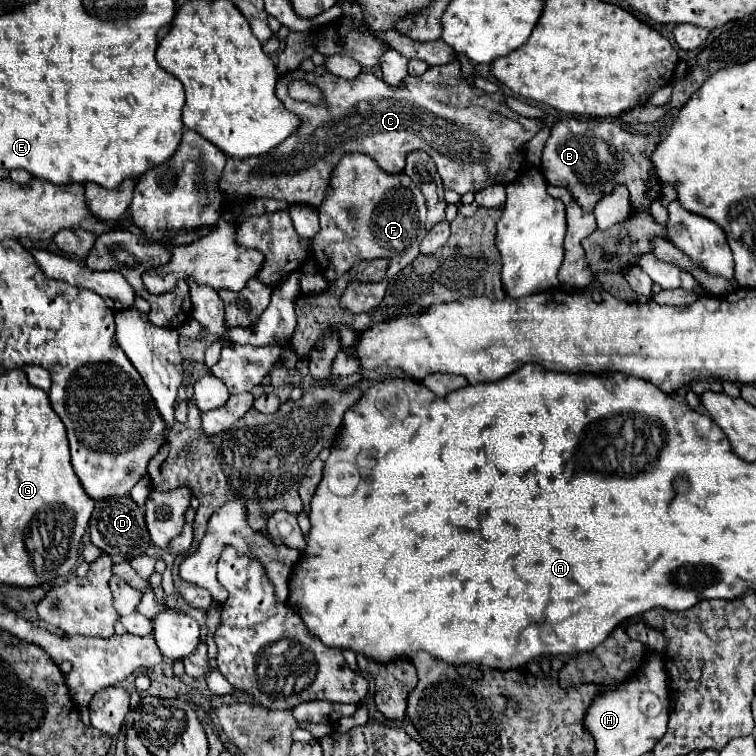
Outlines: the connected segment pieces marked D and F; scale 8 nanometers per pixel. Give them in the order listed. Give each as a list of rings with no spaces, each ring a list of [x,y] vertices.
[[[115,497],[115,499],[101,499],[95,503],[93,517],[89,521],[89,537],[91,541],[111,557],[123,557],[133,559],[137,555],[143,555],[151,539],[147,535],[145,519],[143,519],[143,507],[139,507],[131,497]]]
[[[347,153],[331,175],[323,205],[318,207],[319,235],[310,249],[329,281],[349,273],[361,261],[389,257],[389,273],[399,273],[419,255],[425,229],[425,197],[405,173],[385,173],[365,153]]]

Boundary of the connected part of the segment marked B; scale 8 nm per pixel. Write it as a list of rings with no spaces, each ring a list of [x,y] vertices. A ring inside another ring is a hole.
[[[561,119],[553,125],[551,135],[545,143],[543,149],[543,175],[551,185],[561,185],[569,189],[573,199],[583,207],[583,211],[593,211],[597,201],[603,195],[609,195],[617,185],[625,185],[629,191],[629,203],[633,213],[649,213],[651,203],[659,199],[661,195],[661,183],[655,173],[651,153],[659,145],[661,137],[659,135],[633,135],[625,131],[621,125],[611,123],[611,121],[577,121],[577,119]]]

